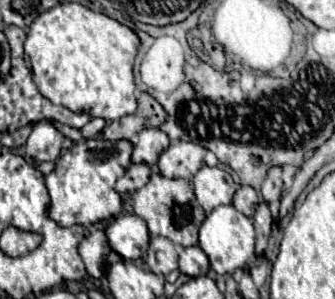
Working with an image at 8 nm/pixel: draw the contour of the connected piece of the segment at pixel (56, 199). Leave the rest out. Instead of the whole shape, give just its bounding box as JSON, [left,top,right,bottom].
[46,139,130,227]

